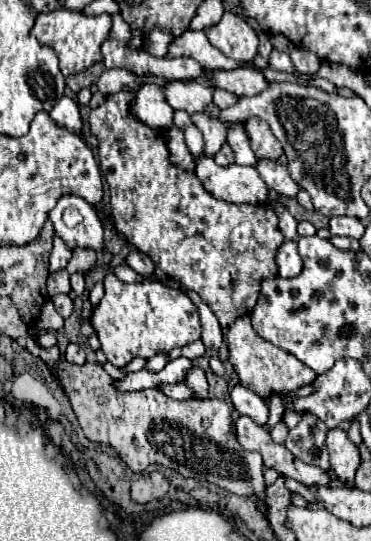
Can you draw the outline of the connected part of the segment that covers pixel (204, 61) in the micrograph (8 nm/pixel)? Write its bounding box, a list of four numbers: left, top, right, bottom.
[168,31,244,69]

